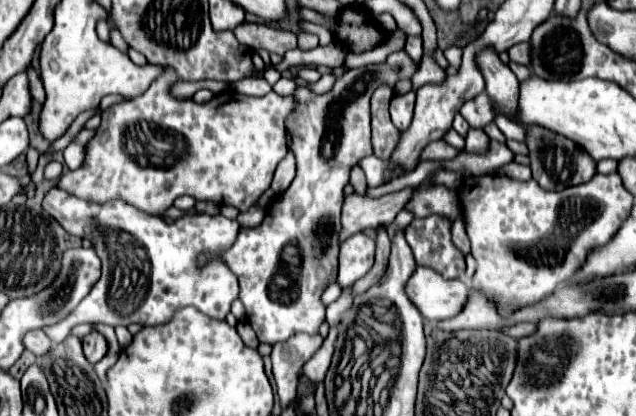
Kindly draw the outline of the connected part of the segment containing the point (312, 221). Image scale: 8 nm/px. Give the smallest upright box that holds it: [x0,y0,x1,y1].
[198,51,418,345]

